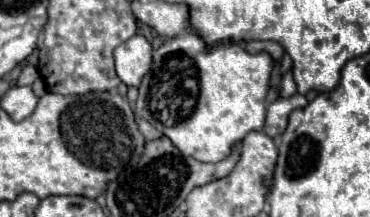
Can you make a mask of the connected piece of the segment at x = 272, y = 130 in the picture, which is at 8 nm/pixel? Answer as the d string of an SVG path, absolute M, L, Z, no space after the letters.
M296 93L292 97L280 97L274 103L268 105L268 115L266 115L266 125L264 125L264 133L270 137L278 137L284 133L286 125L288 125L288 117L294 109L304 107L308 101L304 95Z

